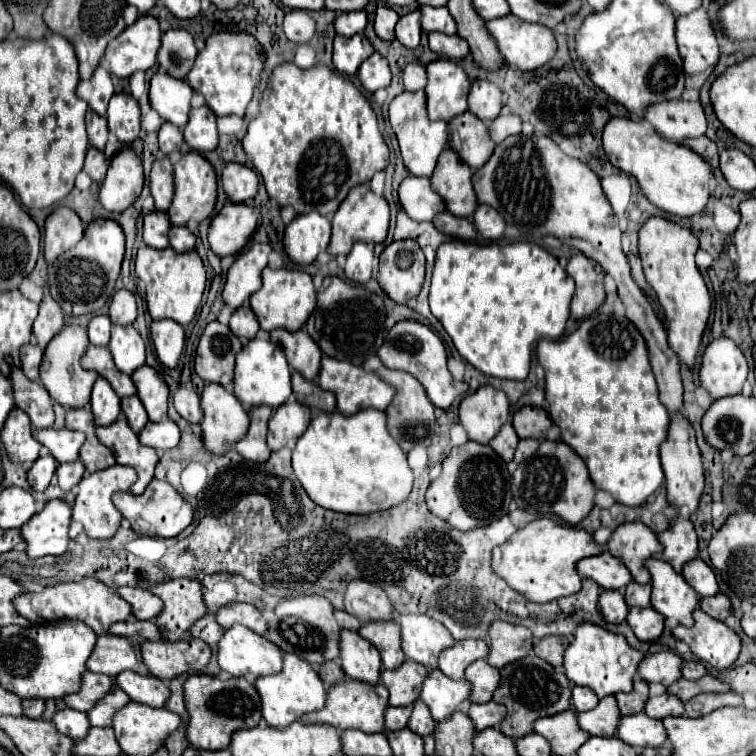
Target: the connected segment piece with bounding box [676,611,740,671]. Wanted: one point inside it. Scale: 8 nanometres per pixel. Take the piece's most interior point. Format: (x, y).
(714, 643)

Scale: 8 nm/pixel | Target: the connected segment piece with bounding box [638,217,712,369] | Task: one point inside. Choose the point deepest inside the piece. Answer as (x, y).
(667, 250)

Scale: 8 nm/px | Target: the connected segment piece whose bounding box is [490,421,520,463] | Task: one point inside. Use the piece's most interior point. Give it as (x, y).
(504, 443)

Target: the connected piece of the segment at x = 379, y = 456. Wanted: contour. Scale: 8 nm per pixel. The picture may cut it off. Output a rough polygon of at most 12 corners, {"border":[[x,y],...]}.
{"border":[[316,413],[292,467],[316,505],[398,505],[414,479],[386,413]]}

